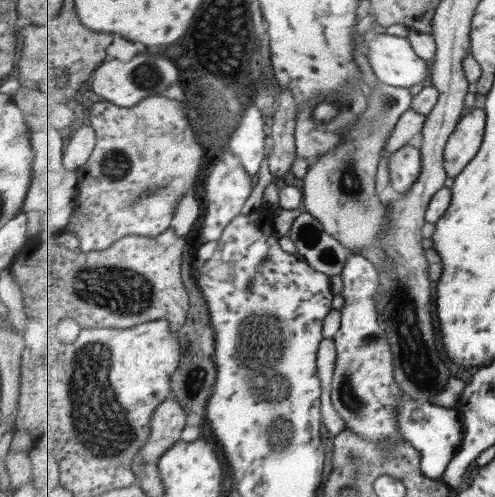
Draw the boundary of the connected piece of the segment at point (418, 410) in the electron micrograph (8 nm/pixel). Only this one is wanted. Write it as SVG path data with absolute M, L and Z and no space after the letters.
M405 393L403 402L399 404L399 428L405 435L407 442L411 443L421 453L421 470L425 476L442 478L457 455L462 444L465 424L459 407L443 407L432 402L415 400Z

